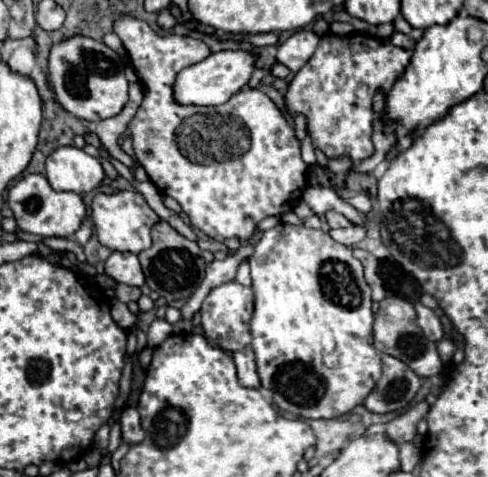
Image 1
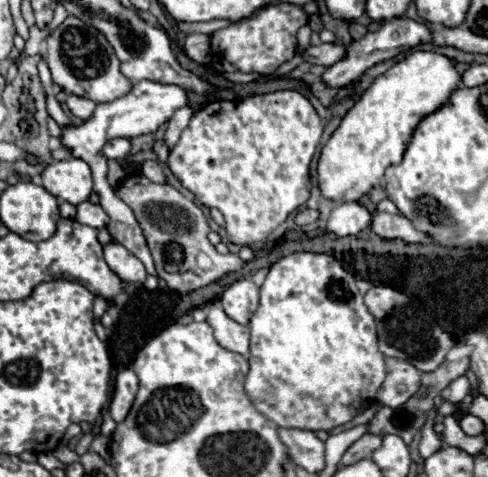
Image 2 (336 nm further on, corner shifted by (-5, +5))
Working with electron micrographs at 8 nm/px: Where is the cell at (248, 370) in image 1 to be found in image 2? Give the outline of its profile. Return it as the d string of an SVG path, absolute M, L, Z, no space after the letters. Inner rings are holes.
M218 302L210 304L206 308L206 312L208 312L208 324L214 328L216 342L220 346L224 346L226 350L232 350L232 352L238 352L242 356L248 356L250 328L234 322L232 318L228 318Z

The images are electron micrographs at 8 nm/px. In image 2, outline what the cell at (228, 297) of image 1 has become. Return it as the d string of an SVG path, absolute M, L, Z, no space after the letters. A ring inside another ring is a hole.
M242 278L224 290L220 302L232 320L238 324L248 324L258 308L258 286L252 284L252 280Z

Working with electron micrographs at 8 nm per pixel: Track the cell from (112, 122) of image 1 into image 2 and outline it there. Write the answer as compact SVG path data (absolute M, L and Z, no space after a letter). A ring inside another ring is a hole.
M68 94L66 106L68 106L68 110L70 110L74 116L78 116L78 118L82 118L82 120L90 118L92 112L94 112L94 102L92 102L92 100L80 98L80 96L74 96L74 94Z

